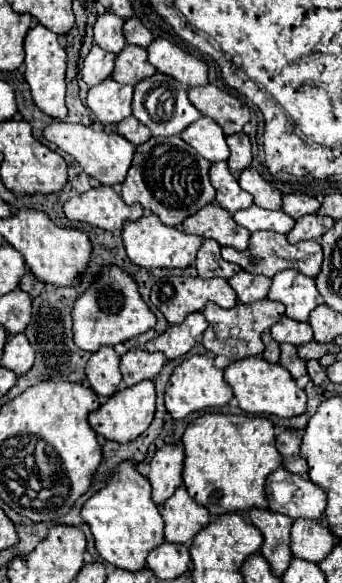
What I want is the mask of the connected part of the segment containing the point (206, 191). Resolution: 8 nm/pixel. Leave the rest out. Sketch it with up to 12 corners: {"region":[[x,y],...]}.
{"region":[[180,136],[136,146],[122,200],[166,226],[214,202],[210,164]]}

